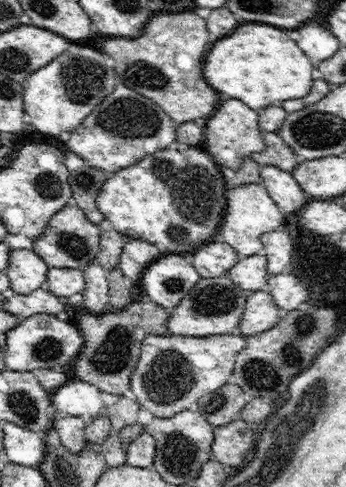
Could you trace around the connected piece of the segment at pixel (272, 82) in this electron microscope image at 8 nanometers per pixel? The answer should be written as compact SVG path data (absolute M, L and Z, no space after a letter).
M244 24L212 46L204 62L204 76L214 90L238 98L260 112L269 106L282 107L285 100L306 96L317 77L315 68L288 32L268 24Z

